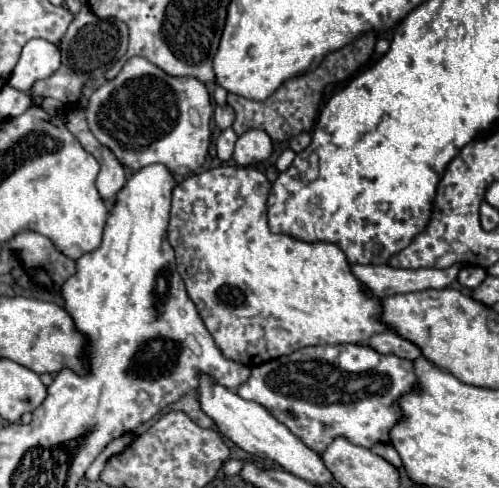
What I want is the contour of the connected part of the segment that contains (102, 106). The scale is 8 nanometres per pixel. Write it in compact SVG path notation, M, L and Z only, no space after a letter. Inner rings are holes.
M132 56L114 80L104 82L92 94L86 106L90 132L102 146L112 150L122 166L134 172L150 164L164 164L180 176L198 170L210 148L210 118L210 94L200 80L168 76L142 56ZM190 116L198 116L198 124L192 124Z

